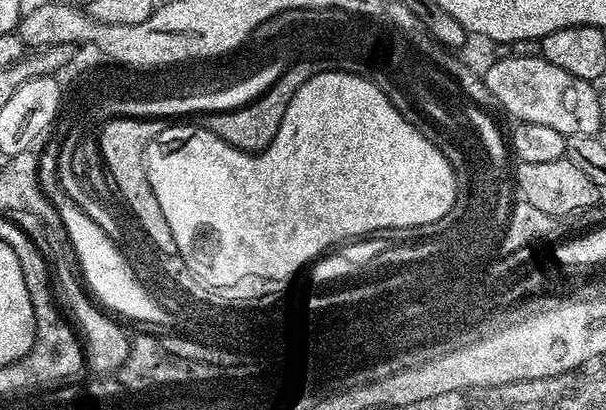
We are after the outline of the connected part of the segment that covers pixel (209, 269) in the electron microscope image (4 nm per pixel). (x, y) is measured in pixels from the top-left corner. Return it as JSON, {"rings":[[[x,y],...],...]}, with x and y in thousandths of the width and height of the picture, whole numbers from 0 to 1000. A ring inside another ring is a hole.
{"rings":[[[535,173],[517,183],[517,193],[510,193],[510,202],[503,202],[503,212],[490,222],[490,232],[483,232],[483,251],[477,251],[470,271],[470,290],[464,290],[464,310],[457,310],[457,329],[450,349],[444,349],[444,359],[431,373],[406,373],[371,349],[371,339],[358,339],[358,329],[351,329],[351,320],[345,320],[340,302],[289,302],[295,300],[277,302],[243,351],[236,405],[243,410],[246,456],[252,456],[252,476],[259,495],[266,495],[266,515],[279,544],[279,563],[285,563],[289,615],[302,629],[335,693],[353,707],[380,707],[380,695],[388,695],[406,676],[442,676],[447,685],[467,685],[480,673],[485,678],[495,659],[512,649],[515,639],[561,593],[624,571],[619,568],[624,559],[682,563],[691,549],[721,544],[731,524],[739,524],[741,510],[754,485],[756,446],[751,434],[749,400],[734,390],[721,363],[711,363],[711,356],[705,354],[688,324],[680,324],[677,300],[644,249],[632,220],[625,217],[617,198],[591,178]]]}

